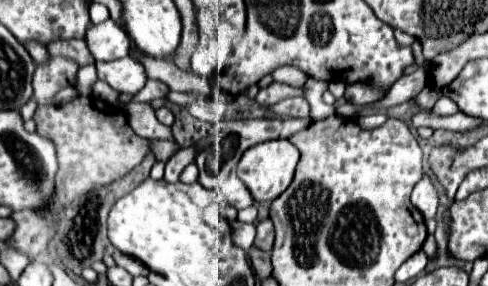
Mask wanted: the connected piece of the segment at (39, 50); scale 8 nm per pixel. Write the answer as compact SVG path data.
M28 42L28 44L24 44L26 46L26 50L30 52L30 56L40 64L40 60L44 60L44 56L48 56L48 50L44 48L44 44L40 44L40 42Z

